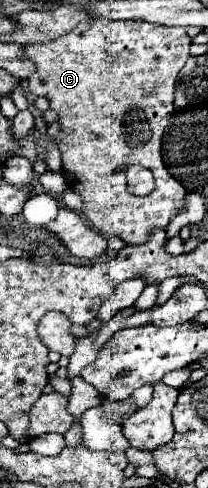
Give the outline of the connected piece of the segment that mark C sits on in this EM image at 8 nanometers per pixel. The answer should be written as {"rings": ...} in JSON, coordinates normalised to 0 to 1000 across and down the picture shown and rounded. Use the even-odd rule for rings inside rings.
{"rings":[[[447,39],[447,47],[409,47],[409,55],[370,55],[351,64],[332,64],[332,72],[303,72],[293,80],[255,80],[236,88],[130,88],[101,92],[101,121],[139,121],[149,129],[168,129],[168,145],[120,162],[120,186],[139,186],[159,199],[226,199],[245,211],[245,223],[284,236],[284,305],[293,305],[293,322],[303,322],[303,359],[332,375],[332,383],[389,404],[399,412],[399,441],[418,445],[418,453],[438,457],[438,465],[457,465],[476,477],[495,482],[563,482],[582,486],[601,498],[697,498],[716,486],[716,473],[736,465],[803,465],[803,457],[861,436],[870,416],[889,412],[889,383],[832,367],[832,359],[803,350],[793,334],[784,334],[784,318],[774,318],[774,285],[793,273],[793,260],[813,256],[813,244],[841,227],[832,219],[832,191],[841,191],[841,162],[851,150],[880,141],[889,125],[909,121],[909,92],[918,80],[899,72],[899,64],[880,55],[784,55],[784,51],[745,51],[745,47],[697,47],[697,43],[505,43],[505,39]],[[611,334],[659,334],[688,338],[707,346],[726,346],[736,363],[745,363],[745,387],[707,400],[707,404],[659,404],[630,400],[601,383],[601,359],[582,355],[582,342]]]}

